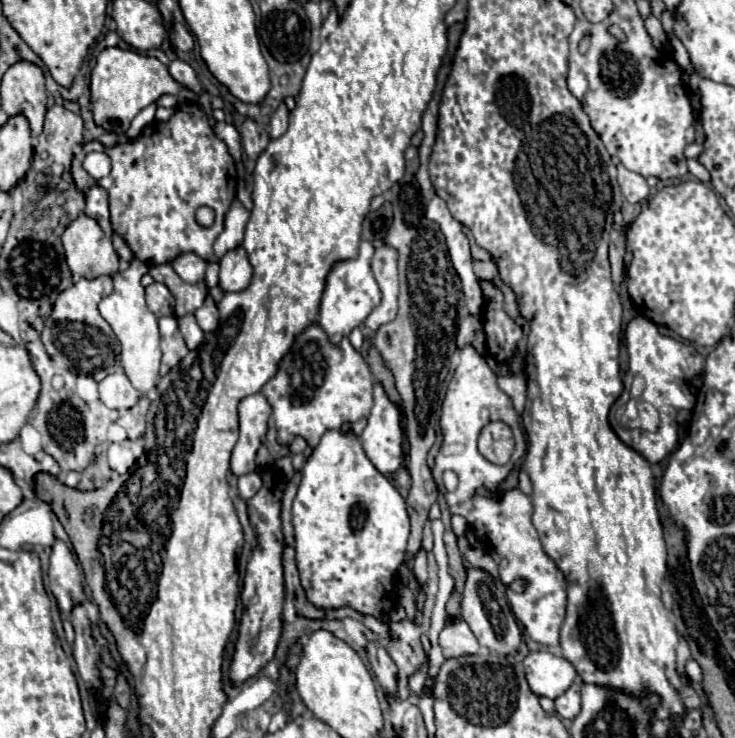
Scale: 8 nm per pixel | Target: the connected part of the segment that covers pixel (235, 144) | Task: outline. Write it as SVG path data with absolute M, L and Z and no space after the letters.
M217 123L215 133L217 133L217 137L221 141L225 141L225 145L229 149L231 157L235 159L235 163L239 163L241 157L243 157L243 149L241 149L241 137L239 137L237 129L233 125L229 125L229 123Z

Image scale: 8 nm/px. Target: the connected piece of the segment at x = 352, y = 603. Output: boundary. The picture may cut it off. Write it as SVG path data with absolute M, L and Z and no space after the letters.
M327 431L321 437L313 455L305 461L291 517L295 529L297 569L309 603L317 609L351 607L361 615L373 615L377 619L385 619L395 609L397 591L393 589L393 575L405 561L409 539L407 505L389 479L367 459L353 433L343 435L341 431Z

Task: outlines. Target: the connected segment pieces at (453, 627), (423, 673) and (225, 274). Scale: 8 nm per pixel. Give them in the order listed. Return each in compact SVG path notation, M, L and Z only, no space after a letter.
M463 619L447 621L439 633L439 643L441 643L441 647L455 653L455 657L479 651L477 637L473 635L473 631L469 629L469 625Z
M427 665L421 667L421 671L417 671L417 675L413 675L413 679L409 679L409 687L413 689L413 693L425 691L425 679L427 679Z
M239 245L227 251L219 263L219 285L225 291L243 291L253 275L253 267L245 249Z

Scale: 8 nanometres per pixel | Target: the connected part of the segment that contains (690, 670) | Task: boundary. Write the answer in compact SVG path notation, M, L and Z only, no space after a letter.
M689 659L686 666L685 671L687 674L688 679L691 682L699 682L703 678L703 673L701 667L694 659Z

